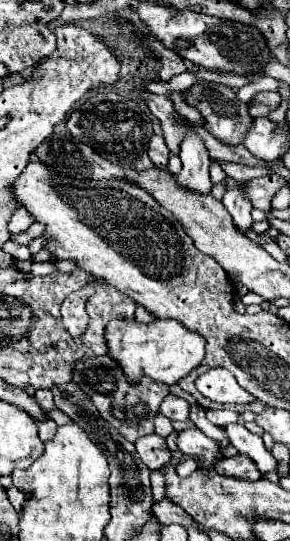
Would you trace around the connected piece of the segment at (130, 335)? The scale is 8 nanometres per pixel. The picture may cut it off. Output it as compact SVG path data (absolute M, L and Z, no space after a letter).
M112 320L106 326L106 342L108 356L112 356L128 376L128 380L136 382L144 376L150 376L154 382L164 382L168 386L176 384L180 378L190 374L204 356L206 340L198 336L198 332L188 332L180 320L156 320L152 324L142 324L138 320Z

